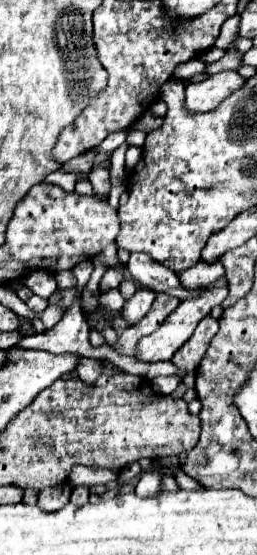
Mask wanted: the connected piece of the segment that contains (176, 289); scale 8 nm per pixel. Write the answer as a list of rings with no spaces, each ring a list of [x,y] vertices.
[[[145,252],[139,254],[131,254],[129,262],[127,262],[127,270],[131,272],[131,276],[141,282],[141,286],[151,288],[155,292],[167,292],[169,296],[175,296],[179,300],[187,300],[199,292],[189,292],[181,286],[179,278],[175,272],[171,272],[169,268],[165,268],[163,264],[155,262],[151,256],[147,256]]]

